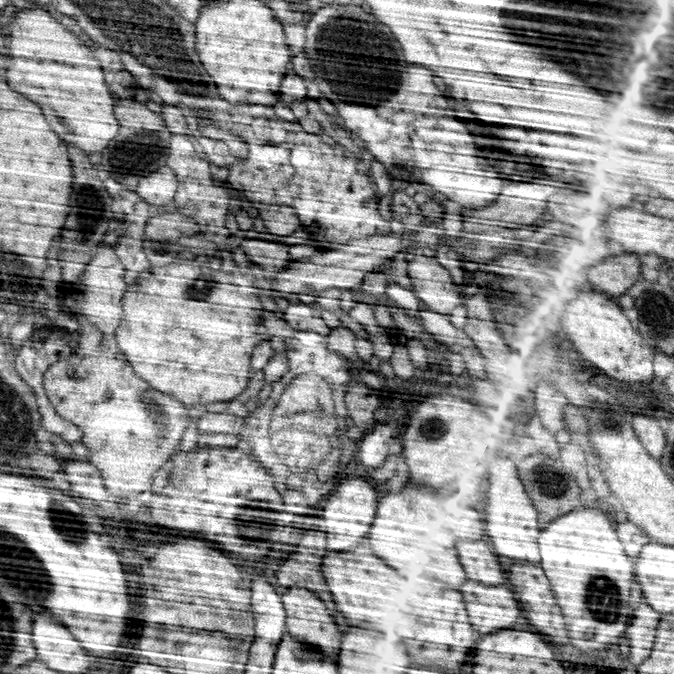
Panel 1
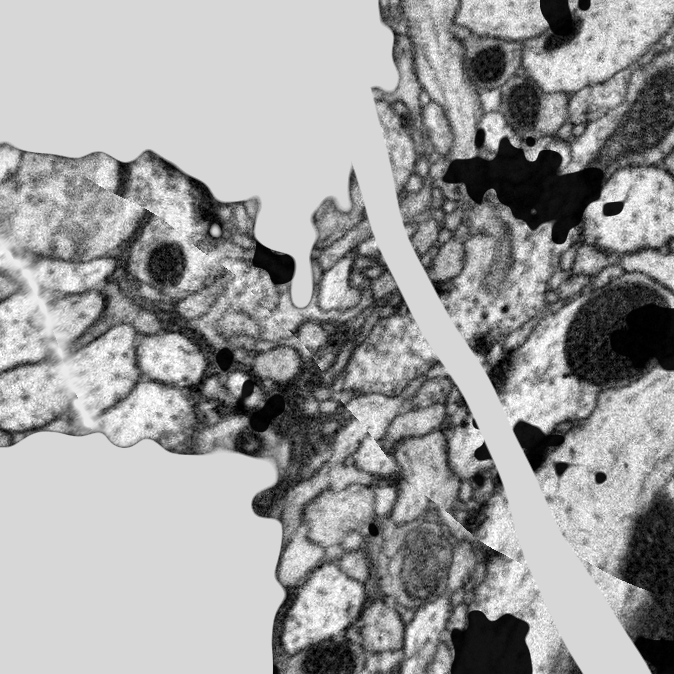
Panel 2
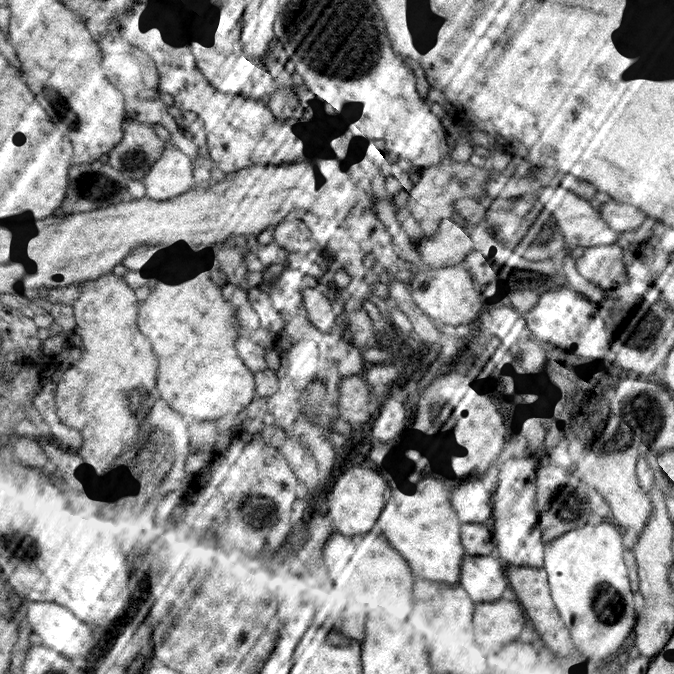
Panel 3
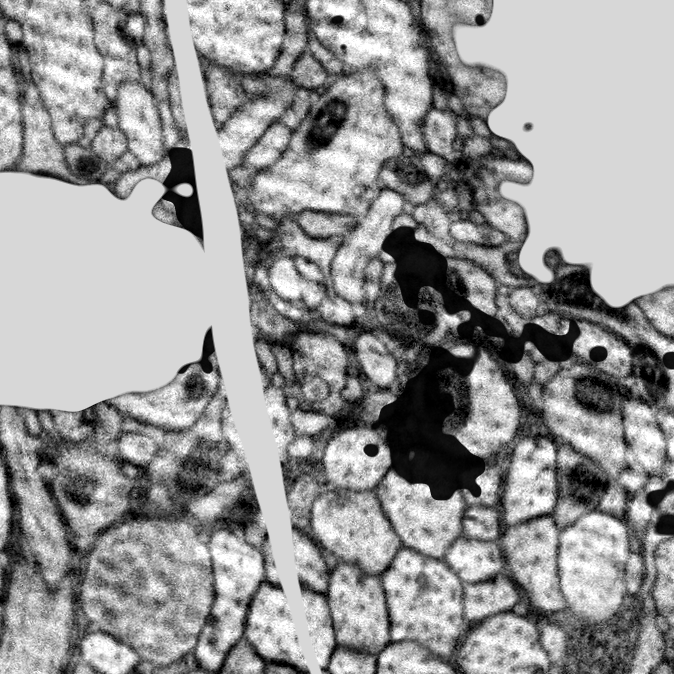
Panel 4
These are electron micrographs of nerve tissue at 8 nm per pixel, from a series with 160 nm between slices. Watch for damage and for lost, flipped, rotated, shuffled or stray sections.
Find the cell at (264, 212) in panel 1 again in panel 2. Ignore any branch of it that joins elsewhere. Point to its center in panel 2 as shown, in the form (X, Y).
(448, 263)

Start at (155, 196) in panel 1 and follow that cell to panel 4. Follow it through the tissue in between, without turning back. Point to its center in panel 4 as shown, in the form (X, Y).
(139, 113)

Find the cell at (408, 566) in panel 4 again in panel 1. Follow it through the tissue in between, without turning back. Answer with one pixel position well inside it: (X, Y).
(432, 618)

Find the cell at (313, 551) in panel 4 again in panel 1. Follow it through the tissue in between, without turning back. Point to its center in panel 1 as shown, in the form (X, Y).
(310, 621)

